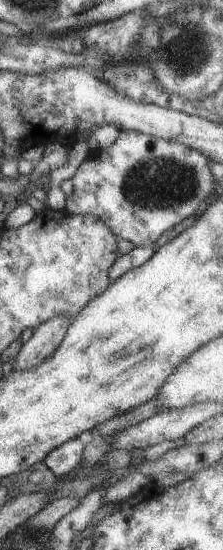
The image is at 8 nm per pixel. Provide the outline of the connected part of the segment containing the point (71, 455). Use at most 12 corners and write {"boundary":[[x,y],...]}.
{"boundary":[[79,439],[52,449],[41,461],[55,477],[81,463]]}

